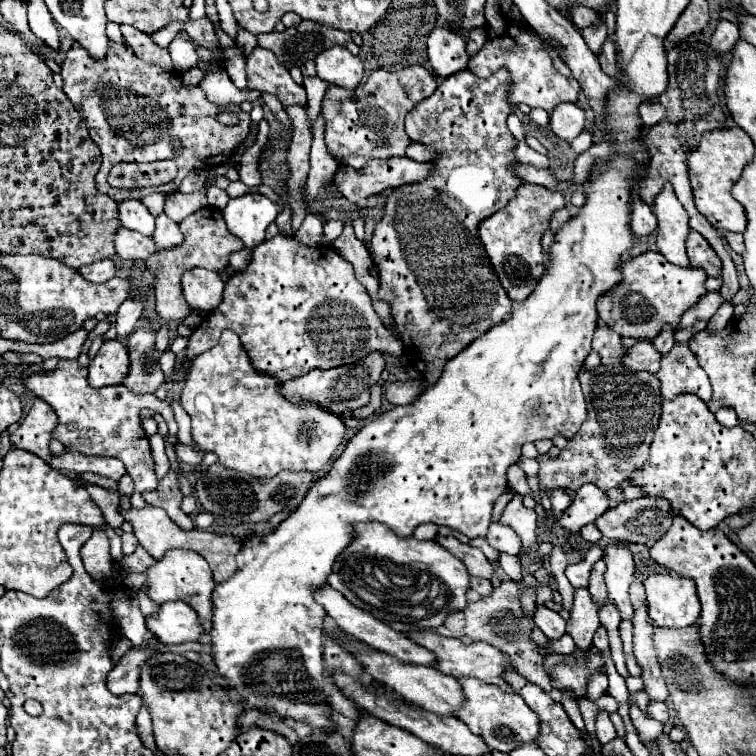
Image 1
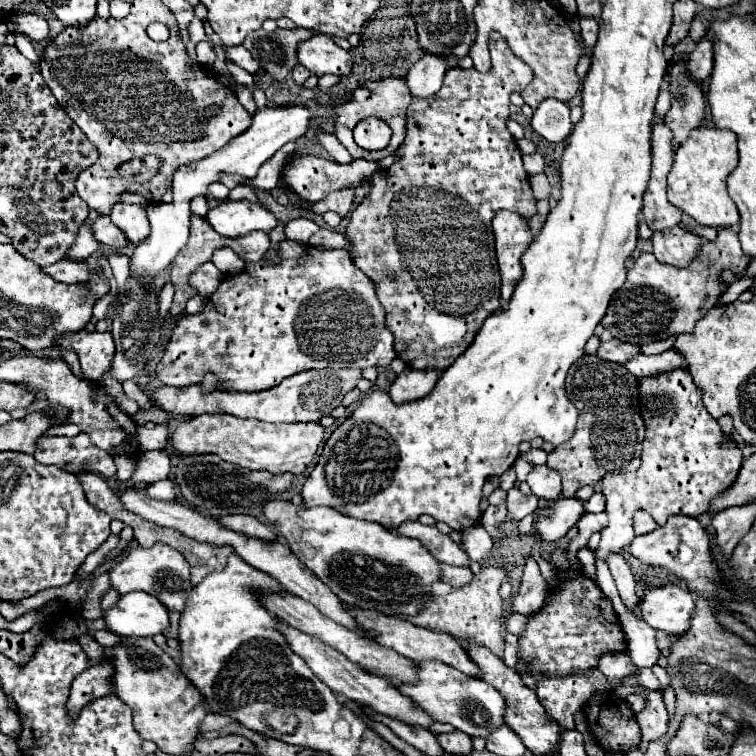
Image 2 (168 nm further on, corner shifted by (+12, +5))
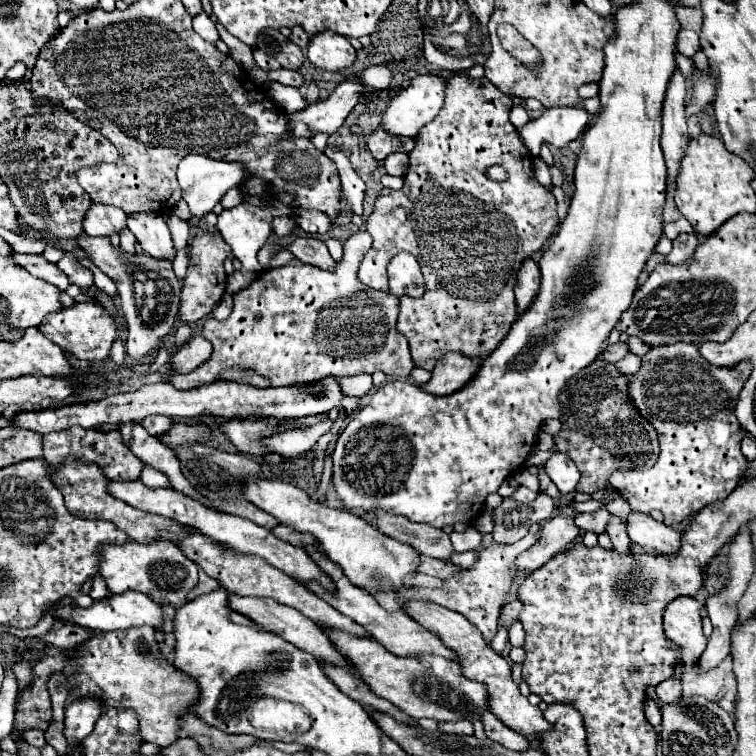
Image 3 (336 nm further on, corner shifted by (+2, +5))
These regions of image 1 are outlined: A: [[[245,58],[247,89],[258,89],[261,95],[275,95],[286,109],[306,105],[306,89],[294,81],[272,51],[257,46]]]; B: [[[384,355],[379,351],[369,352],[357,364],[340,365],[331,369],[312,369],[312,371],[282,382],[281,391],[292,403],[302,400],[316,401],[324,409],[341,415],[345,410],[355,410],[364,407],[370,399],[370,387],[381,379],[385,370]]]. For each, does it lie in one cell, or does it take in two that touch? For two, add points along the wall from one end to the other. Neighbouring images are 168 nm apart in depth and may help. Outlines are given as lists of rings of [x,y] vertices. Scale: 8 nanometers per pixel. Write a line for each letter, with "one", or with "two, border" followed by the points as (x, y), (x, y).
A: one
B: one

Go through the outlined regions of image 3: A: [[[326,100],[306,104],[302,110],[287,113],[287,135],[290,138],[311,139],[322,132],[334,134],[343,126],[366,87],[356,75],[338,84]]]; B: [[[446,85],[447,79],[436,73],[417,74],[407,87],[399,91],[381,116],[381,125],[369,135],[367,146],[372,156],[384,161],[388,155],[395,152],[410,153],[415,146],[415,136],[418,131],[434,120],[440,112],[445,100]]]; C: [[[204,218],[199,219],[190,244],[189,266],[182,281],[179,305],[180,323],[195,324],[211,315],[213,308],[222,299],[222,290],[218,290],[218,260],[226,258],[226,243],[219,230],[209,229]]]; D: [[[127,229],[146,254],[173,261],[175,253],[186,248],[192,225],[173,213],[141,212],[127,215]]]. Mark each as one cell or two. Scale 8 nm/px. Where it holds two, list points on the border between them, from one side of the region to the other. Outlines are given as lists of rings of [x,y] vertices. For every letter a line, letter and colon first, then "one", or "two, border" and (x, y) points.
A: one
B: two, border (381, 124), (385, 130), (396, 136), (414, 137)
C: one
D: two, border (163, 214), (162, 217), (169, 230), (172, 247), (175, 252)

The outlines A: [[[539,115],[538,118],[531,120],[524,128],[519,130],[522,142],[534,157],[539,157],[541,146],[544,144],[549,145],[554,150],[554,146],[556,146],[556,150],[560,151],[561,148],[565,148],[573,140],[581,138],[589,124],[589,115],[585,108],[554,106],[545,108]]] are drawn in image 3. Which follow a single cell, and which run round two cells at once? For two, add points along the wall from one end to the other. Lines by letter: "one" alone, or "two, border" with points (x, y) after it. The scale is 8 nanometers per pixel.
A: one

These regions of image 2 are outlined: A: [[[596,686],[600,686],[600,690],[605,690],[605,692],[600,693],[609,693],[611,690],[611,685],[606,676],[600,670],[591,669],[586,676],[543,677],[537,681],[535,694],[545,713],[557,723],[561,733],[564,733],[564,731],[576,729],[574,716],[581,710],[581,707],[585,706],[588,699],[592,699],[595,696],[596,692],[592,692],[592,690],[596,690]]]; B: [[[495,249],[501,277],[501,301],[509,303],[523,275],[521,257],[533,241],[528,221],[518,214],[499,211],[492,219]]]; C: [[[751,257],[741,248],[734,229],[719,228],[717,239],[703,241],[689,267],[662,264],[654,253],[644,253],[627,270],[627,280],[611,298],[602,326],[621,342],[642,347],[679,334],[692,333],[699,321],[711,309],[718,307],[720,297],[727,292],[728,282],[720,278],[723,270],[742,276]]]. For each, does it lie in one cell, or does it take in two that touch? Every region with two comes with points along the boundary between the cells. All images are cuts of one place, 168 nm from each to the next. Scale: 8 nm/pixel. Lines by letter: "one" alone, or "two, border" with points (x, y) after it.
A: one
B: one
C: one

